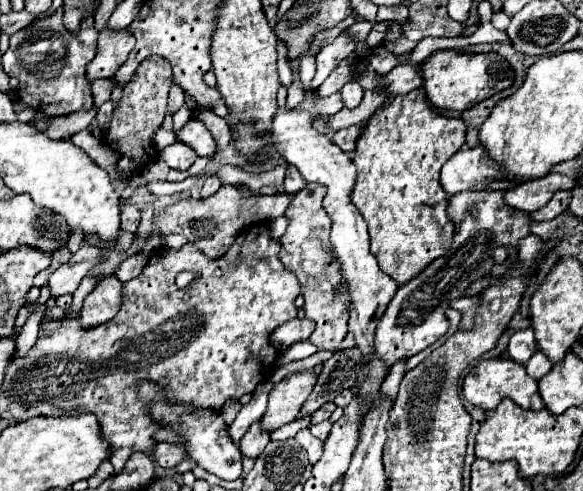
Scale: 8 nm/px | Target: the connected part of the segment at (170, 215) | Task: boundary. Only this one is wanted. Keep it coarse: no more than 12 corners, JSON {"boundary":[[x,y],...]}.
{"boundary":[[222,186],[156,214],[158,234],[184,234],[220,258],[242,226],[282,216],[290,194]]}

